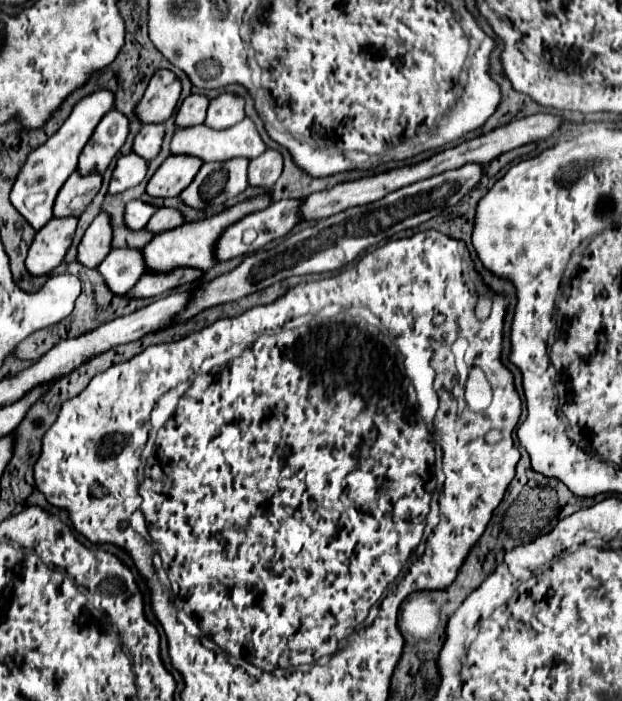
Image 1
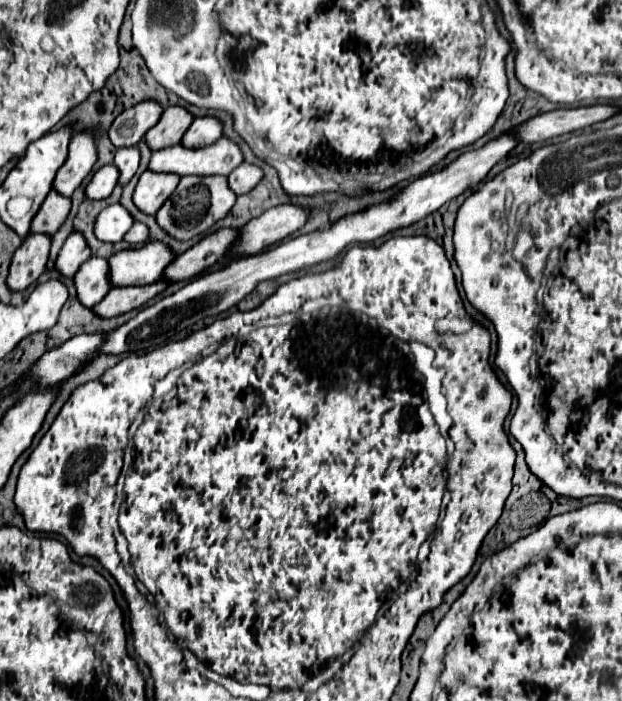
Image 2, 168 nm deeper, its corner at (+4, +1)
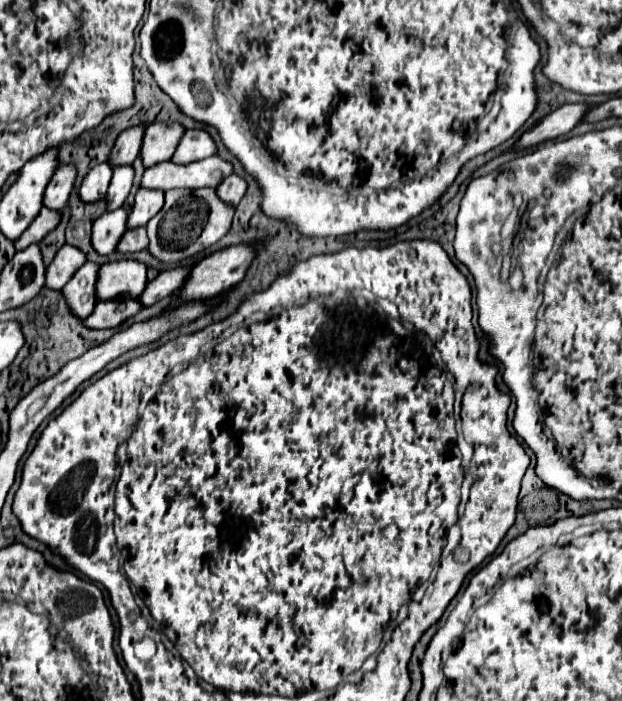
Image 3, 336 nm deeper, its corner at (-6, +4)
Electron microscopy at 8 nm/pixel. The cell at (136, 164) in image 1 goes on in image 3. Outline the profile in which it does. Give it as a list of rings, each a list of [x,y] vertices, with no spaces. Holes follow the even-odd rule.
[[[110,163],[96,165],[96,167],[84,177],[84,181],[82,181],[82,185],[80,185],[80,197],[82,197],[86,203],[98,201],[98,199],[106,197],[110,179],[112,179],[112,167],[110,167]]]

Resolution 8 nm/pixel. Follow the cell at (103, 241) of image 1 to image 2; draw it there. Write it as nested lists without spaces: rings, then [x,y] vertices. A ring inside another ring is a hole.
[[[70,234],[56,258],[56,270],[66,276],[72,278],[78,270],[78,266],[82,262],[86,262],[90,258],[90,250],[86,250],[86,242],[82,242],[82,238],[78,238],[78,234]]]

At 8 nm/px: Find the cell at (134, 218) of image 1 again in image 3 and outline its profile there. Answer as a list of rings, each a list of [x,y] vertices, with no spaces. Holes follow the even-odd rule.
[[[124,207],[116,211],[106,211],[94,221],[92,245],[100,255],[110,255],[116,251],[116,243],[128,231],[128,211]]]

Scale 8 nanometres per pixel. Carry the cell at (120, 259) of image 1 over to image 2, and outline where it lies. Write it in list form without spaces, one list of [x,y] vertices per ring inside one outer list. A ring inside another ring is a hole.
[[[104,258],[86,260],[74,274],[74,284],[80,304],[86,308],[96,306],[100,298],[104,298],[110,290],[110,282],[106,282],[106,260]]]

